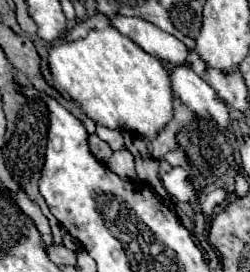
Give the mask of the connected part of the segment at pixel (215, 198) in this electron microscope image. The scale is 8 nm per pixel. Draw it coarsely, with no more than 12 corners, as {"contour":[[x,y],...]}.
{"contour":[[223,189],[205,191],[199,209],[211,219],[213,209],[225,199]]}

